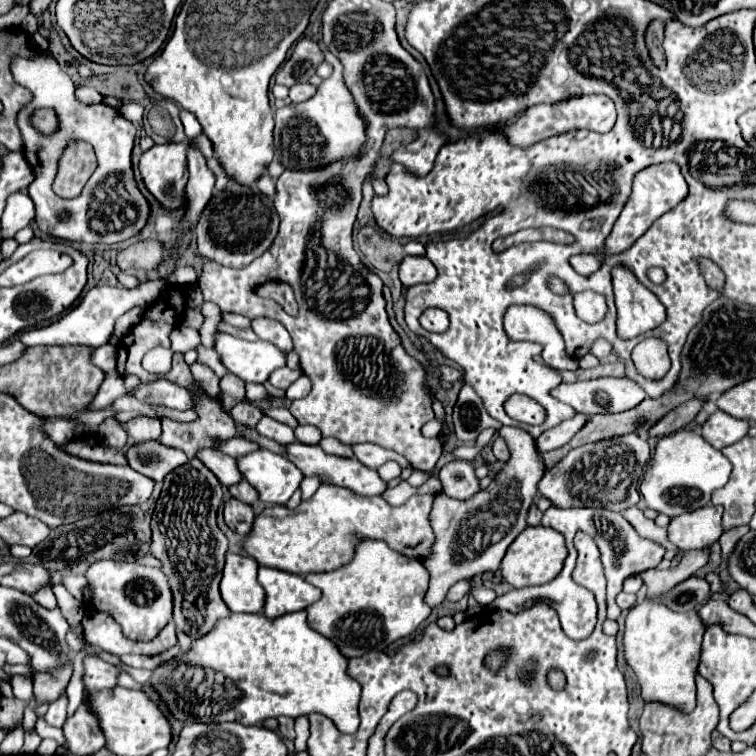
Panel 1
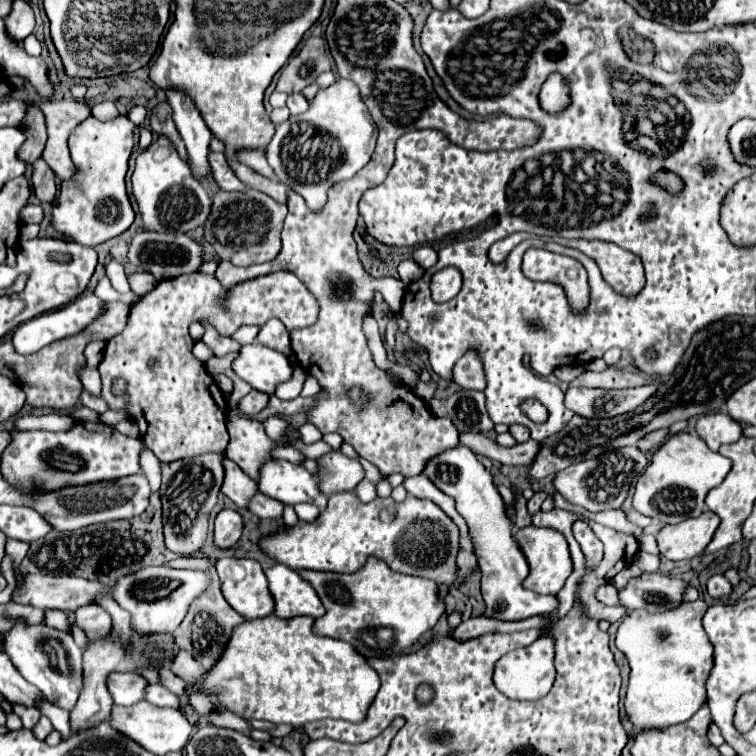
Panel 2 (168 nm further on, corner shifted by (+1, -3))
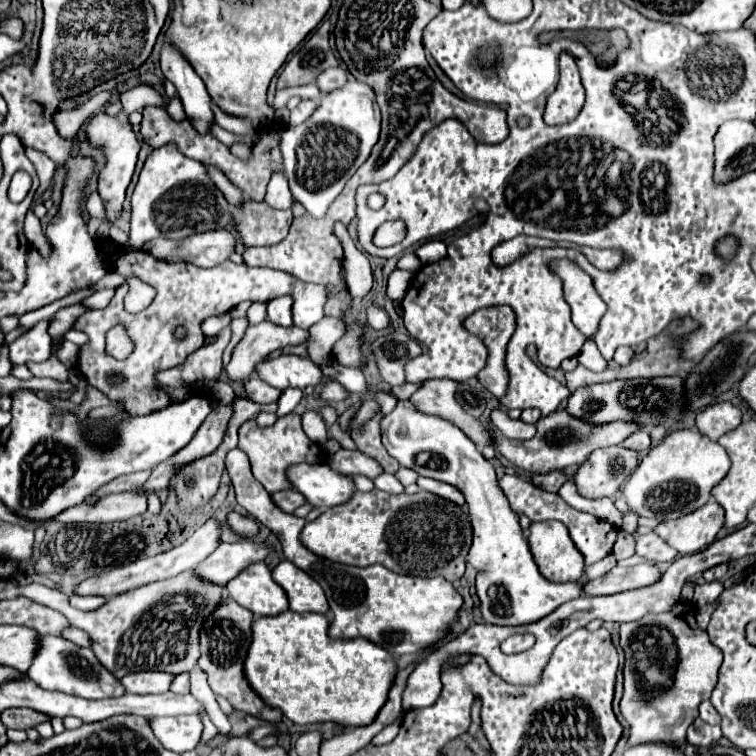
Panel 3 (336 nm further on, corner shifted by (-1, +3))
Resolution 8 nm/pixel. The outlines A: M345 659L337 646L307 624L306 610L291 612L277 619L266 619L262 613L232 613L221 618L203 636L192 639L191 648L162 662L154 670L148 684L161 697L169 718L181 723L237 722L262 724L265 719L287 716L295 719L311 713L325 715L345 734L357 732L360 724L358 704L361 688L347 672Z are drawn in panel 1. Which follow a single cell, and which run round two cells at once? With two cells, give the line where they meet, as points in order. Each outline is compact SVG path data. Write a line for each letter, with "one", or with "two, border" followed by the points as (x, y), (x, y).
A: one

